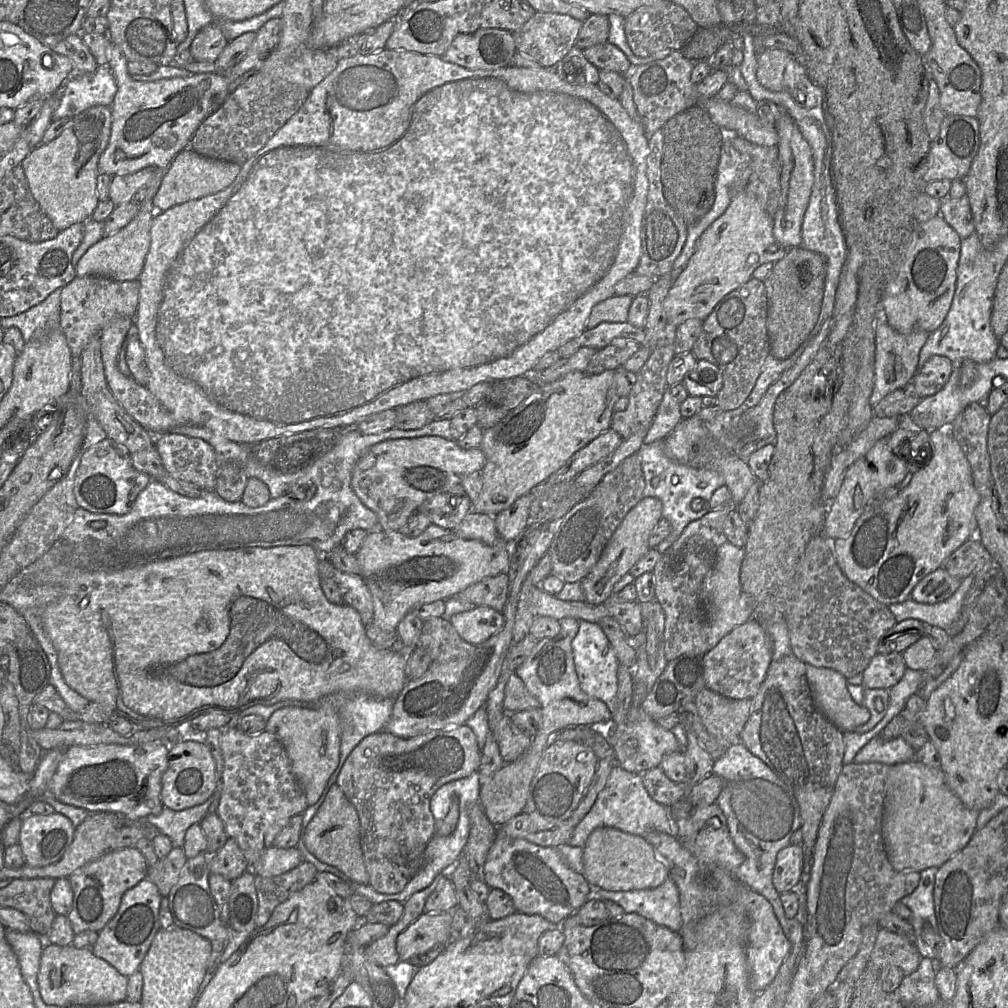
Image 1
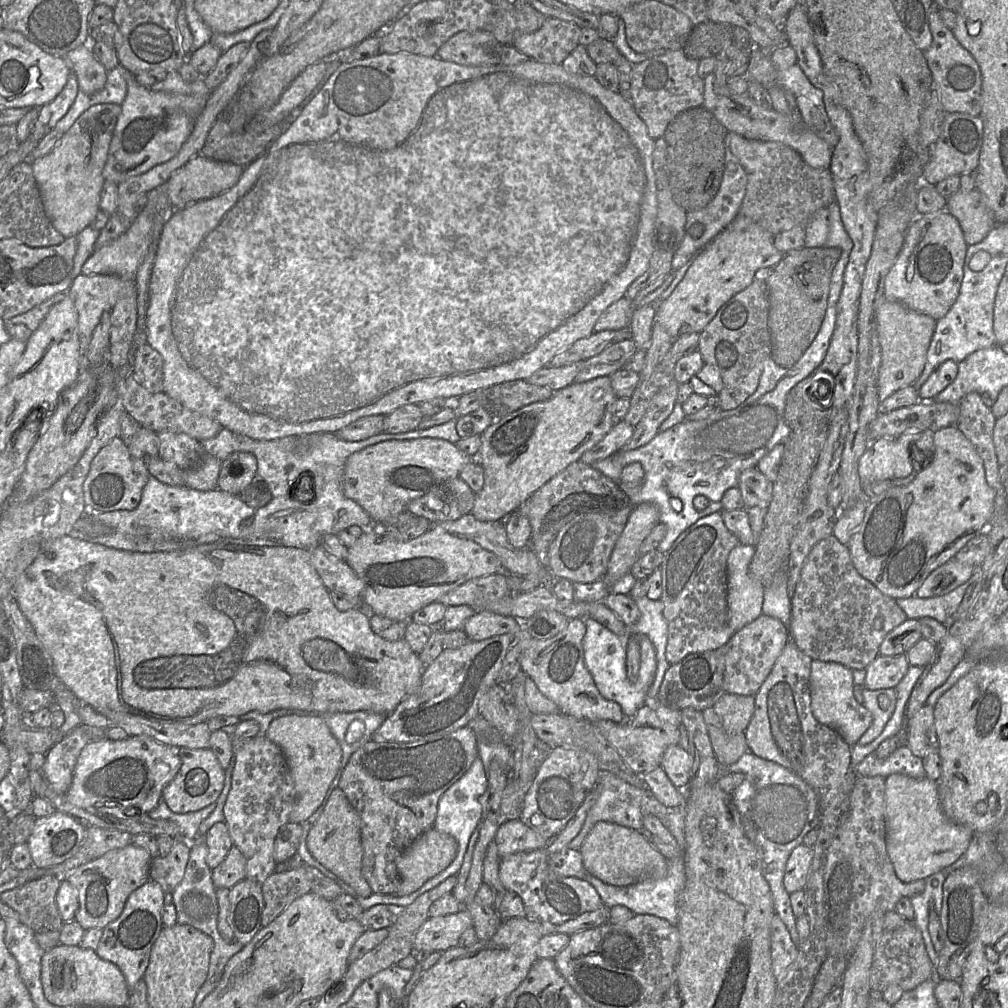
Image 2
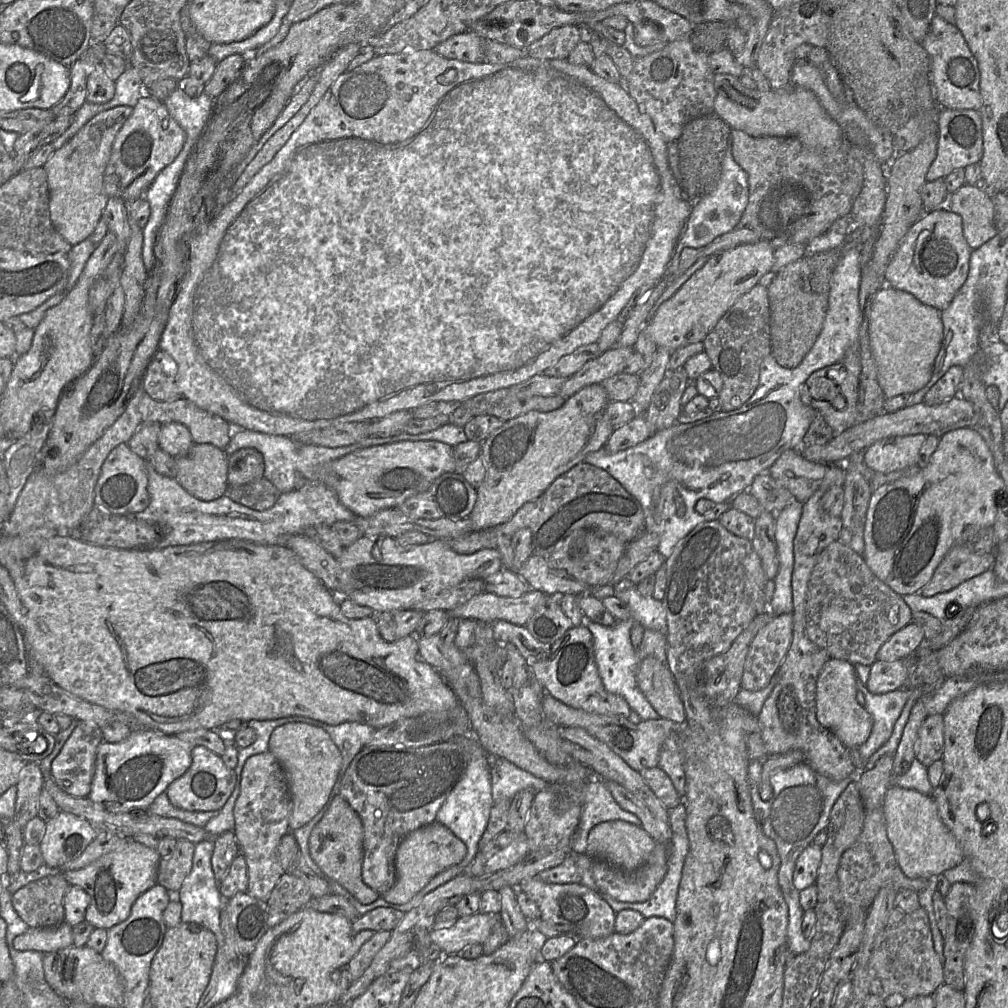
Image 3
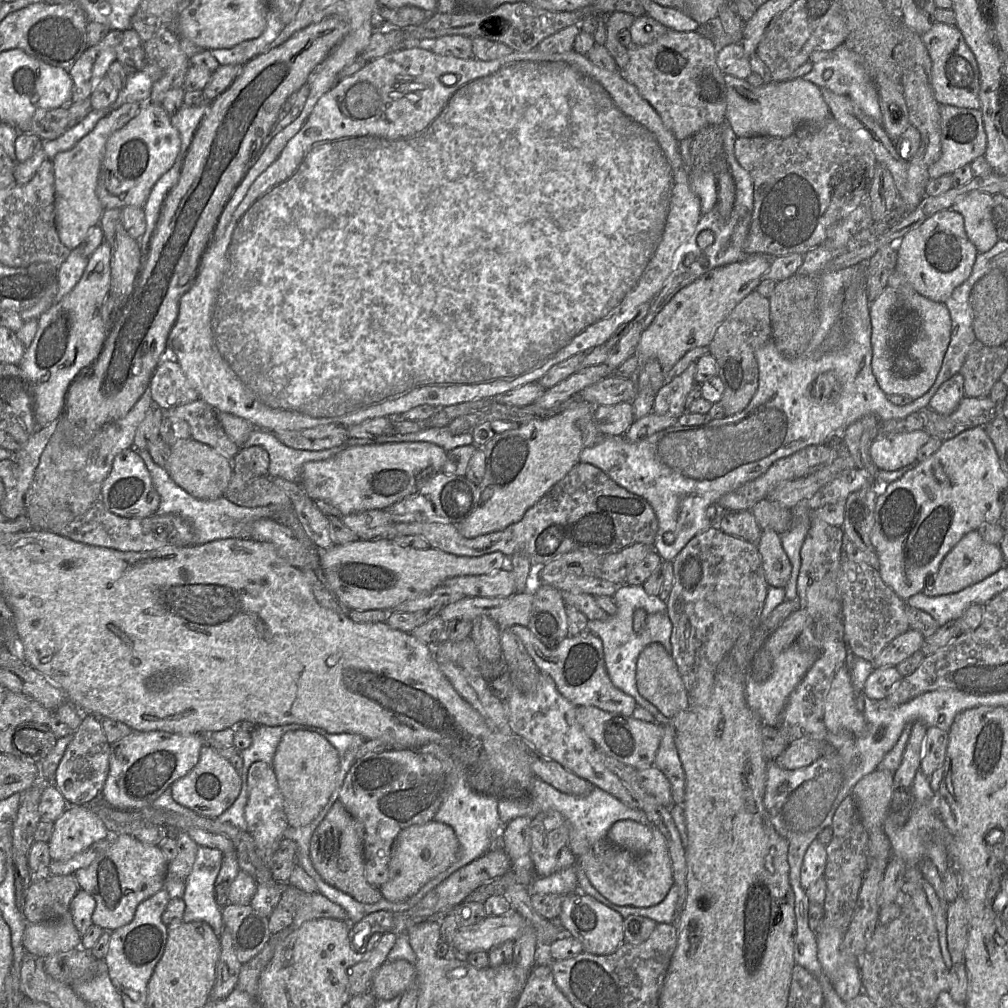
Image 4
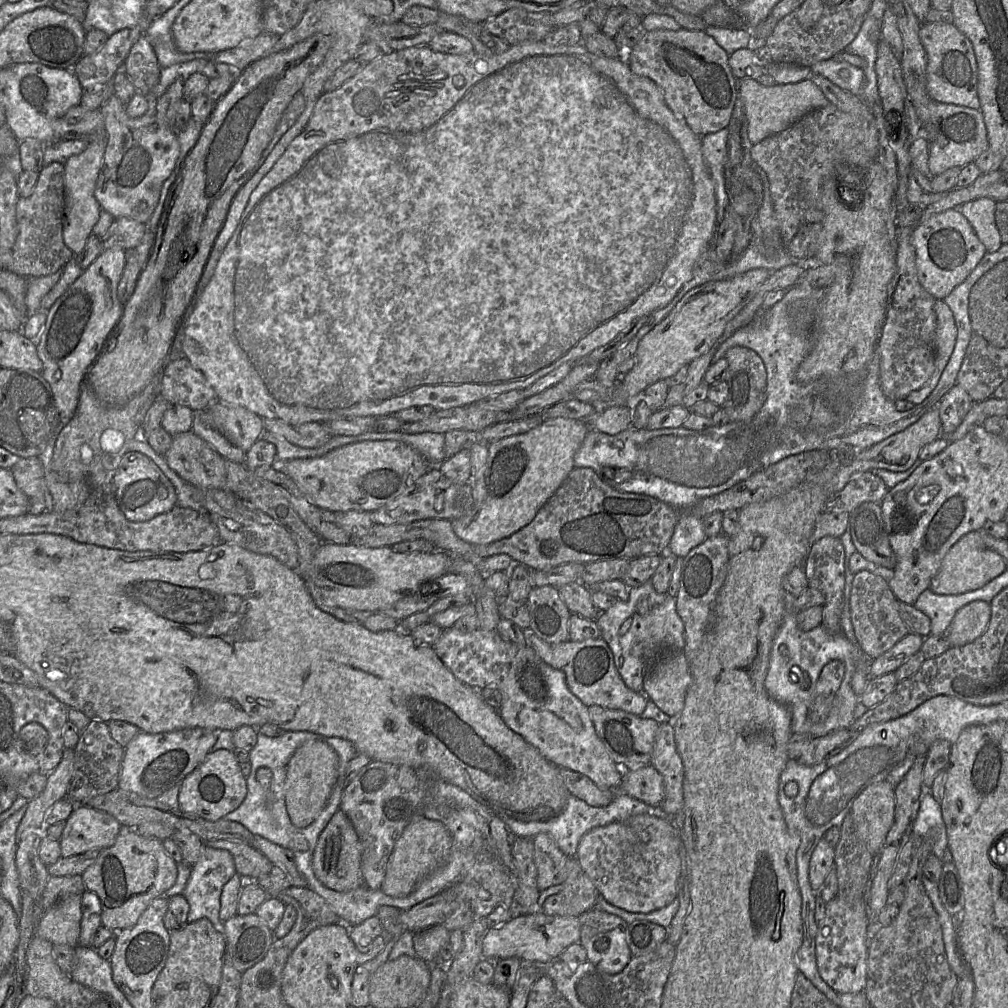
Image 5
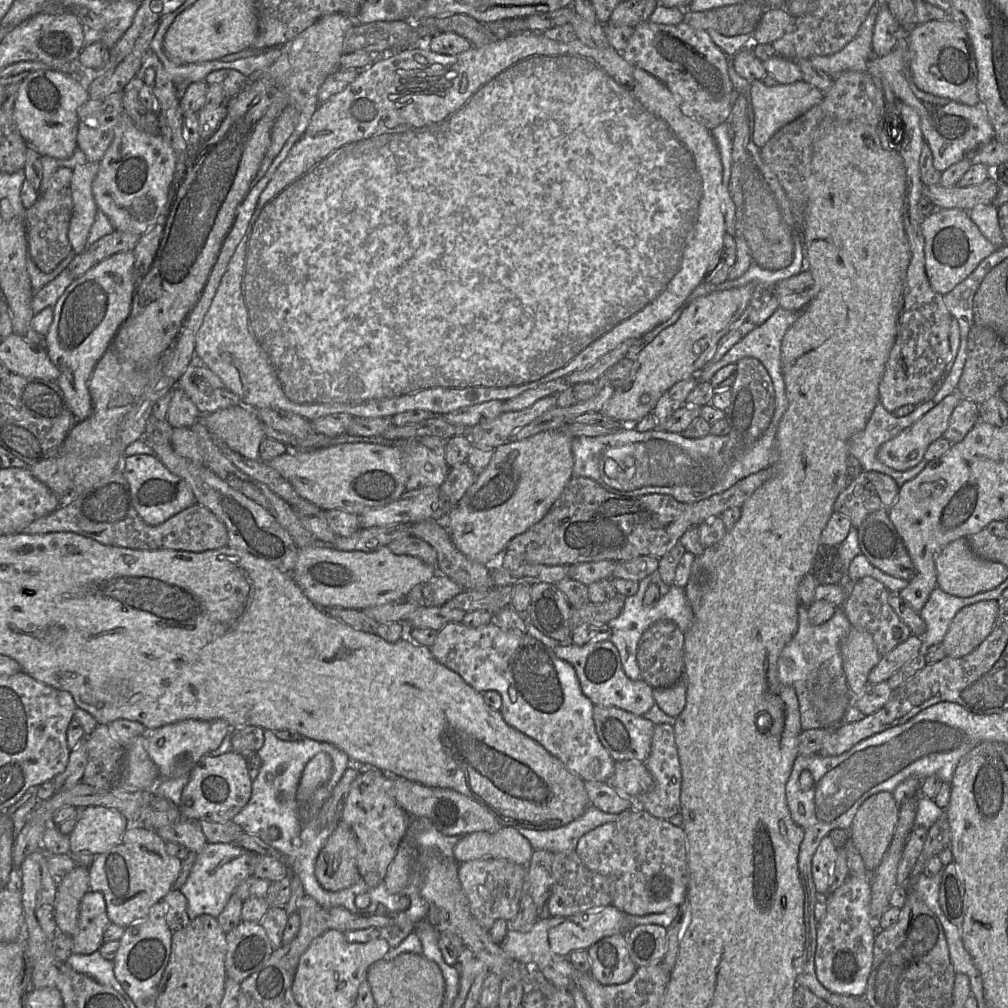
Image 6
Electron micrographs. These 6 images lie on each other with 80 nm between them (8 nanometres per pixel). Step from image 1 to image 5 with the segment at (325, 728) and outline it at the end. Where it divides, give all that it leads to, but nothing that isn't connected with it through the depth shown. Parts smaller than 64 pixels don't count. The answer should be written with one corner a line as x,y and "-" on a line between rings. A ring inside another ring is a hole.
308,740
300,746
287,764
285,802
288,815
294,826
309,826
326,805
337,780
338,756
326,742

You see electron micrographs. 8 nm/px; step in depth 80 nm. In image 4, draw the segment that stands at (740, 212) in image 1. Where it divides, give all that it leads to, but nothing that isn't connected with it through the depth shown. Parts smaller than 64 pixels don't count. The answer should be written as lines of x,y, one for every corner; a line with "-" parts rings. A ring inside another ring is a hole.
755,254
743,261
714,268
676,293
641,334
635,353
638,359
638,367
631,376
634,383
638,384
638,373
644,362
649,359
657,359
667,373
687,351
697,347
708,347
716,330
735,306
757,289
760,282
764,279
764,275
770,269
771,258
774,257

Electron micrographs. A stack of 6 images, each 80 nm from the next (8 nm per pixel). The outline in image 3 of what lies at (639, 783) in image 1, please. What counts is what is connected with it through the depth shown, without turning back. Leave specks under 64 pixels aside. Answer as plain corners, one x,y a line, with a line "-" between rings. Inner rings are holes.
592,776
579,787
579,791
582,794
583,806
577,830
572,838
571,852
585,854
588,835
599,823
623,820
636,826
641,825
635,814
624,810
614,800
602,778

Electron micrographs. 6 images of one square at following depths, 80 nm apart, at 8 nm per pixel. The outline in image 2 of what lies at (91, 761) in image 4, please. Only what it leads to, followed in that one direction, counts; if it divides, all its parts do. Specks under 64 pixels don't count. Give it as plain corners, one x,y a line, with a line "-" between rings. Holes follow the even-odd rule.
79,725
45,754
45,762
42,767
43,775
55,792
66,795
72,783
77,759
89,742
88,736

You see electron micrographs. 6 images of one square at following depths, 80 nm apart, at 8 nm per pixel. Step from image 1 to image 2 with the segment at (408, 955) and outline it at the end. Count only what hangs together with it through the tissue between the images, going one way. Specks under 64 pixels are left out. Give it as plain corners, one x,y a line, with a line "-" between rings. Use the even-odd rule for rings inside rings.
464,908
454,914
429,917
416,933
414,952
444,952
456,947
462,933
470,927
473,920

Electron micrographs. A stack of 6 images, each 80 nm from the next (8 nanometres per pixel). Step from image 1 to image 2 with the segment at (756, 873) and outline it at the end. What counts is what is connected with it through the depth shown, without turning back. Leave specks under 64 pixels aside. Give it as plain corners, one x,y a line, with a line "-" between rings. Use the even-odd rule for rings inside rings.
750,750
735,763
726,766
729,772
742,773
744,778
732,792
746,836
762,853
762,873
772,894
775,913
788,929
792,941
801,941
793,913
790,894
783,885
787,860
794,848
803,844
805,835
819,828
820,806
816,791
789,769
763,759

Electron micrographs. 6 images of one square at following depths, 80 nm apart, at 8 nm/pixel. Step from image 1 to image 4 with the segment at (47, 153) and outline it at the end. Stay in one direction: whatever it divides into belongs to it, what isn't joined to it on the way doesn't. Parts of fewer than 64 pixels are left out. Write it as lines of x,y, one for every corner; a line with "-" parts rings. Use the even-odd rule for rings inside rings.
129,102
110,111
73,148
51,159
55,175
55,224
61,242
70,250
76,249
84,241
89,230
99,224
104,212
96,188
107,140
131,121
140,108
140,102

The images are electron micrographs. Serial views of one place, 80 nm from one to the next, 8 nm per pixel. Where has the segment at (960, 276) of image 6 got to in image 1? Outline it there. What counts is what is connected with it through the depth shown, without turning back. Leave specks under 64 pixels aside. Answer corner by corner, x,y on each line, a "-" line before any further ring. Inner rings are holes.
940,214
925,223
916,223
900,257
900,266
885,284
881,298
881,309
895,331
901,334
916,330
932,333
942,324
956,289
961,241

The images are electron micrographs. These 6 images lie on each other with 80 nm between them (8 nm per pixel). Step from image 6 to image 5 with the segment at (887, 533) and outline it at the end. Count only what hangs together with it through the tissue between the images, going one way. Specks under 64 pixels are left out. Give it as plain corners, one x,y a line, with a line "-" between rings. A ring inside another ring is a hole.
863,502
850,511
848,531
857,551
867,560
895,568
897,559
884,528
880,503

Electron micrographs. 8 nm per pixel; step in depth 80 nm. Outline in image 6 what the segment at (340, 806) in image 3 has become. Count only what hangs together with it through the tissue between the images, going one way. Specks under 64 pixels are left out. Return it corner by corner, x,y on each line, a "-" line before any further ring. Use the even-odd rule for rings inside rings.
340,820
321,849
315,875
328,891
353,886
361,877
357,867
357,841
348,824

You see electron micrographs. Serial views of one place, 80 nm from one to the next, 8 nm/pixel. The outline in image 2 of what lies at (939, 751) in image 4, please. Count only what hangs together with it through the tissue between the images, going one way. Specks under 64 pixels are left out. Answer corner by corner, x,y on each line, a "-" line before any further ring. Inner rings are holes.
925,704
908,719
906,745
915,756
921,759
928,754
938,753
939,742
934,725
932,706

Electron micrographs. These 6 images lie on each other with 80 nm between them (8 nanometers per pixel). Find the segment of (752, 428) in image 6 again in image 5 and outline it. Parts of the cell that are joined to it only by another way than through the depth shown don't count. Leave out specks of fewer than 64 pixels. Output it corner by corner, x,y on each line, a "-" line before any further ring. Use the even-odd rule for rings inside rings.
734,346
728,349
724,357
727,361
725,382
728,384
728,396
721,407
730,422
750,421
762,408
766,398
766,370
762,359
745,347

